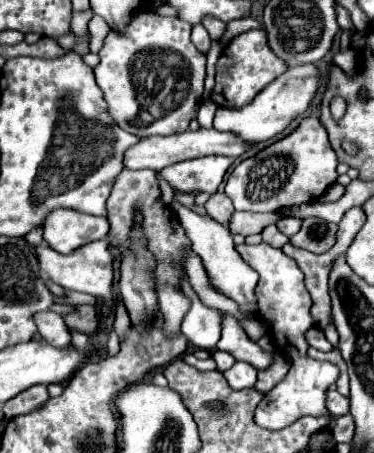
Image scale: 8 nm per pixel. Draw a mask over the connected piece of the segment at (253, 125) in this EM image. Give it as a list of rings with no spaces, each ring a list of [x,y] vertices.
[[[303,64],[303,66],[289,68],[277,80],[273,80],[267,88],[263,88],[263,92],[259,92],[243,108],[217,108],[213,126],[219,132],[237,134],[247,144],[269,140],[275,134],[283,132],[295,116],[299,116],[299,114],[303,114],[307,110],[307,106],[313,100],[315,90],[317,90],[317,84],[319,84],[319,74],[317,74],[317,68],[313,64]]]

